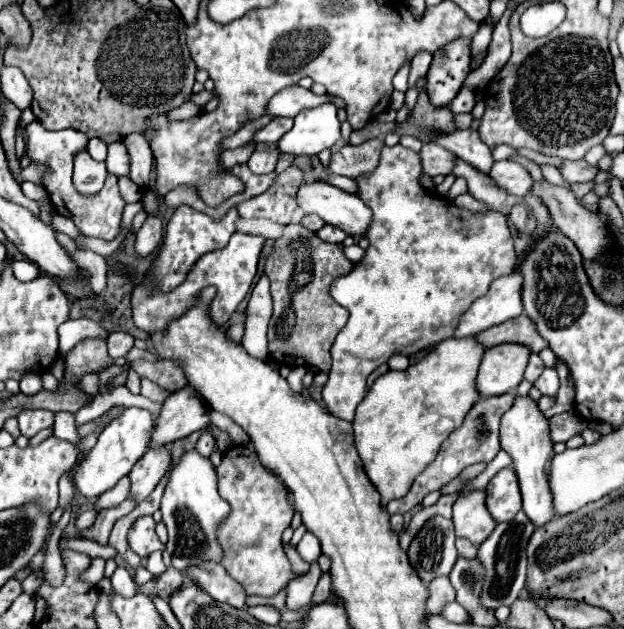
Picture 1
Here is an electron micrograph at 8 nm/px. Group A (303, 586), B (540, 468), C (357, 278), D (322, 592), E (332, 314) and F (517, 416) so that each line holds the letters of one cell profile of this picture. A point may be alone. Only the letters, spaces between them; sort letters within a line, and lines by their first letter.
A
B F
C
D
E

